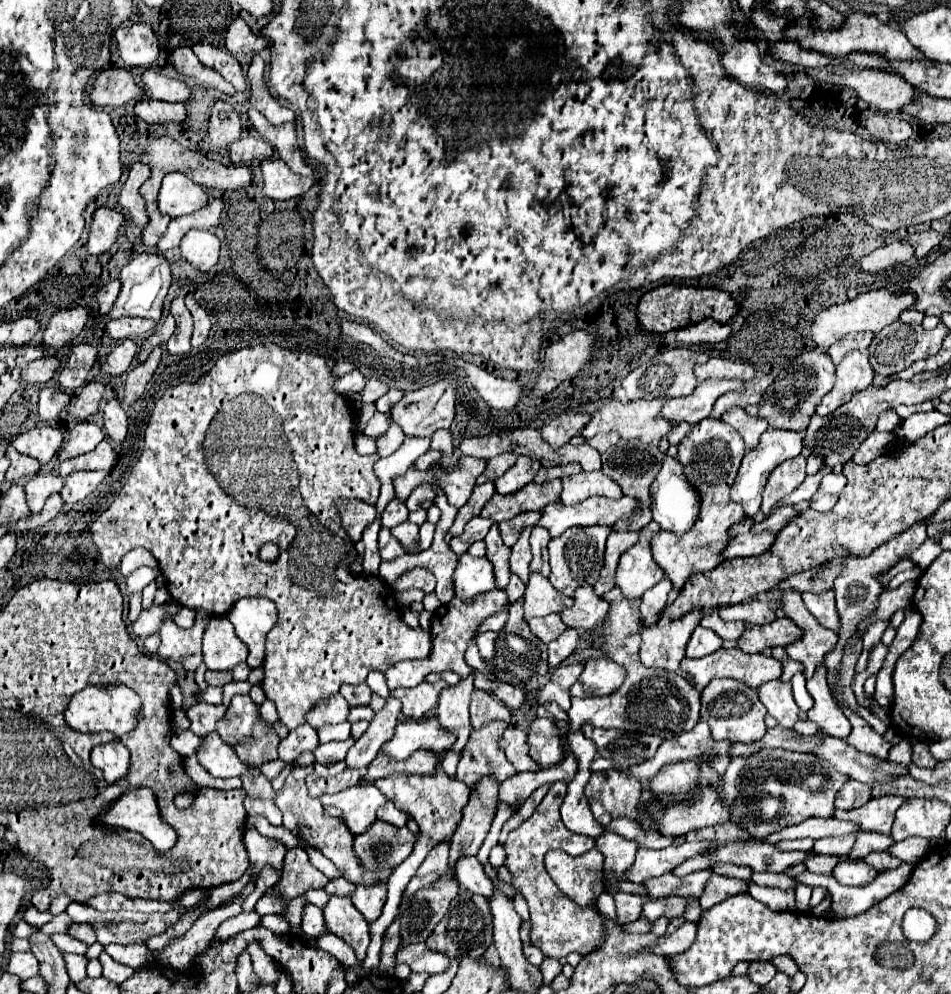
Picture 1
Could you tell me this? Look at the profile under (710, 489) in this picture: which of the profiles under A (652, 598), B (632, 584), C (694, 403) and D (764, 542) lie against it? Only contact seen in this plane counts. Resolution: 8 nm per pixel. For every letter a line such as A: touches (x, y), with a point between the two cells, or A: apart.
A: touches (669, 580)
B: touches (652, 554)
C: touches (701, 421)
D: touches (724, 549)

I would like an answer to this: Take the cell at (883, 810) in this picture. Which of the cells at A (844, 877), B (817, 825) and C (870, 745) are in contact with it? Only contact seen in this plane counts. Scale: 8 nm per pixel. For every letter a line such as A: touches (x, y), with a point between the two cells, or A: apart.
A: apart
B: touches (848, 820)
C: apart

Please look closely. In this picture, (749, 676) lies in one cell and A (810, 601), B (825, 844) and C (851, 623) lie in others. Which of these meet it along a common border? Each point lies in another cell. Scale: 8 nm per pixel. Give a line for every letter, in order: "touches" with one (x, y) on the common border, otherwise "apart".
A: apart
B: apart
C: apart

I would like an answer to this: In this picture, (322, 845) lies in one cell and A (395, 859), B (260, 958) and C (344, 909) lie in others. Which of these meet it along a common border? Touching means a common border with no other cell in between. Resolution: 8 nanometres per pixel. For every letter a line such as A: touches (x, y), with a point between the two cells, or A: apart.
A: touches (360, 860)
B: apart
C: apart

